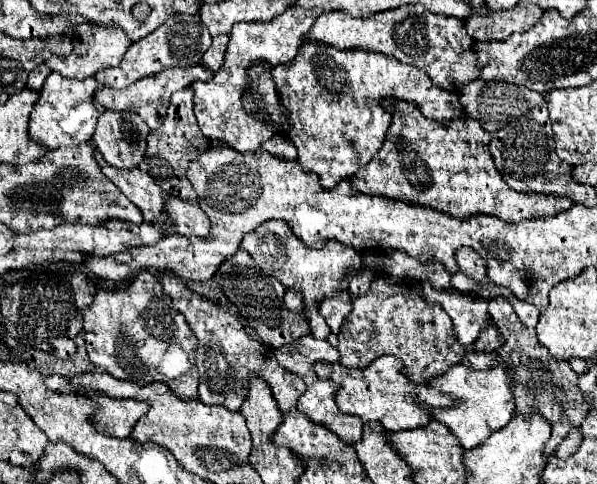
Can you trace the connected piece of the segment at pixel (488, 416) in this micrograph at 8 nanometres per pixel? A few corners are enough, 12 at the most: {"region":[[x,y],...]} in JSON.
{"region":[[505,363],[455,365],[425,385],[457,397],[433,419],[465,451],[513,417]]}

